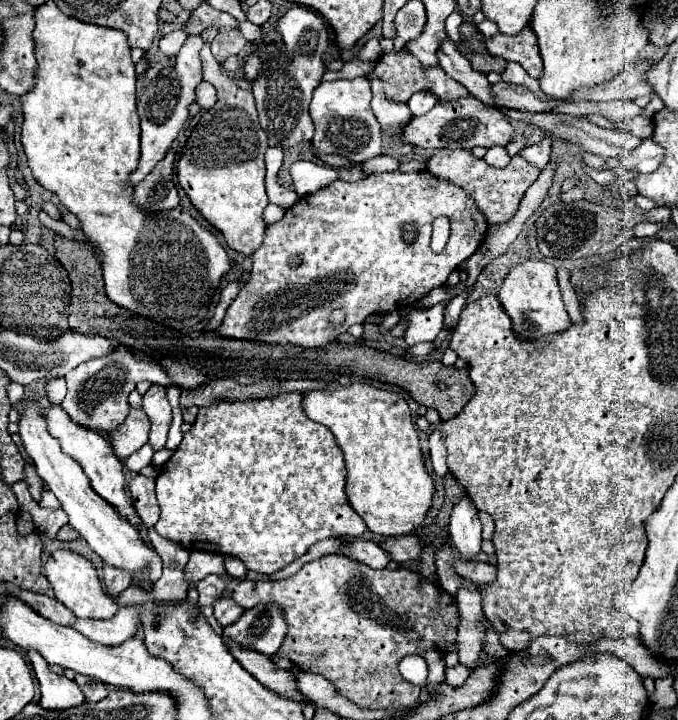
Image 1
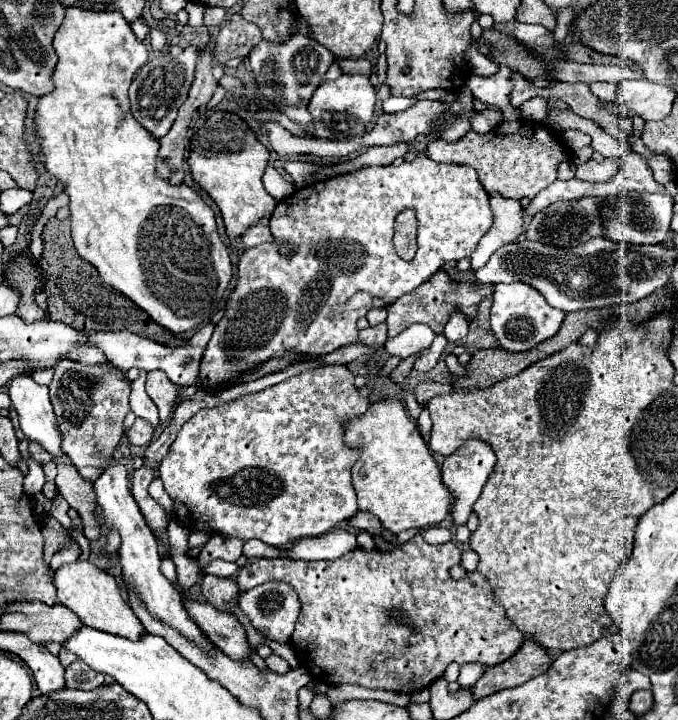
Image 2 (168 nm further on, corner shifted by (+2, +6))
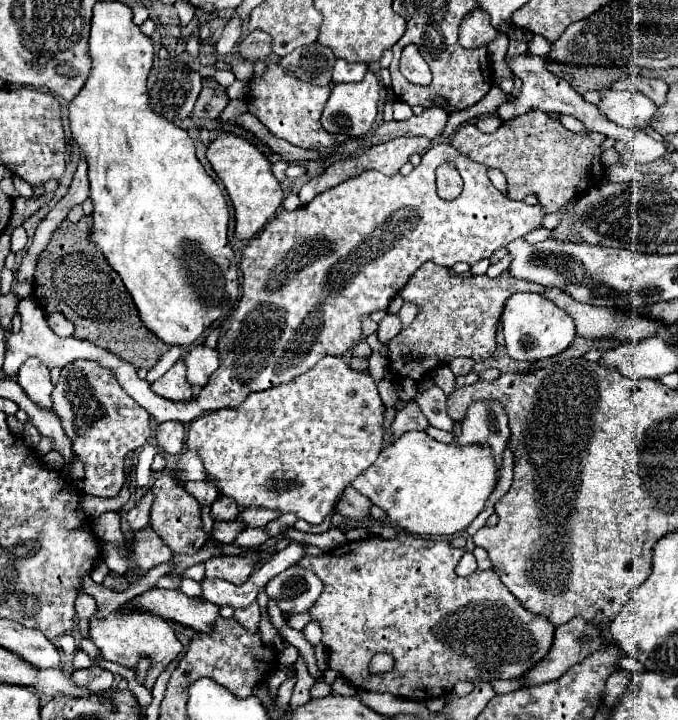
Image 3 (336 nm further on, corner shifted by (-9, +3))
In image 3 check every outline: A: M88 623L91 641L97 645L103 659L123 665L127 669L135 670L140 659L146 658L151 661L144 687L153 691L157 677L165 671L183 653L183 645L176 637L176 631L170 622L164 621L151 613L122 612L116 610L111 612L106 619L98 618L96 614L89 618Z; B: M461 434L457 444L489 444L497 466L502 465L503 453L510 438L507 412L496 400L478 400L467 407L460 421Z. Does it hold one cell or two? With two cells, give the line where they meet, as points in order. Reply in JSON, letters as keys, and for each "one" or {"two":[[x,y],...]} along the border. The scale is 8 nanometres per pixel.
{"A":"one","B":"one"}

